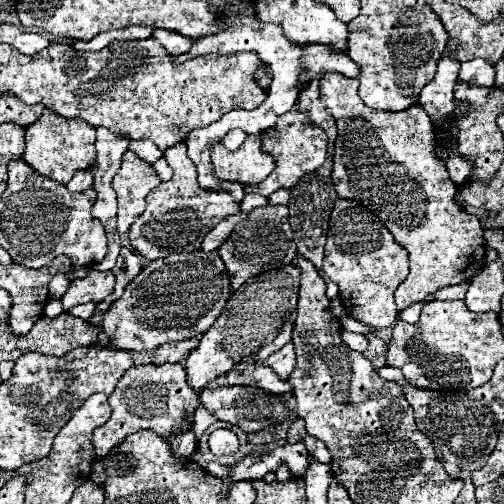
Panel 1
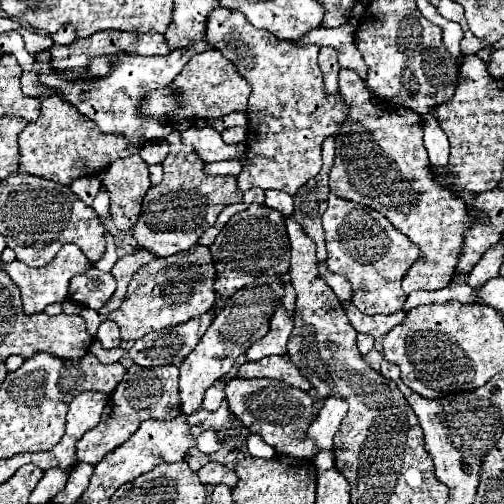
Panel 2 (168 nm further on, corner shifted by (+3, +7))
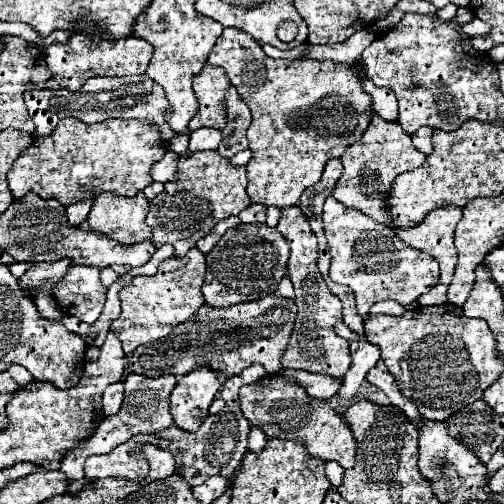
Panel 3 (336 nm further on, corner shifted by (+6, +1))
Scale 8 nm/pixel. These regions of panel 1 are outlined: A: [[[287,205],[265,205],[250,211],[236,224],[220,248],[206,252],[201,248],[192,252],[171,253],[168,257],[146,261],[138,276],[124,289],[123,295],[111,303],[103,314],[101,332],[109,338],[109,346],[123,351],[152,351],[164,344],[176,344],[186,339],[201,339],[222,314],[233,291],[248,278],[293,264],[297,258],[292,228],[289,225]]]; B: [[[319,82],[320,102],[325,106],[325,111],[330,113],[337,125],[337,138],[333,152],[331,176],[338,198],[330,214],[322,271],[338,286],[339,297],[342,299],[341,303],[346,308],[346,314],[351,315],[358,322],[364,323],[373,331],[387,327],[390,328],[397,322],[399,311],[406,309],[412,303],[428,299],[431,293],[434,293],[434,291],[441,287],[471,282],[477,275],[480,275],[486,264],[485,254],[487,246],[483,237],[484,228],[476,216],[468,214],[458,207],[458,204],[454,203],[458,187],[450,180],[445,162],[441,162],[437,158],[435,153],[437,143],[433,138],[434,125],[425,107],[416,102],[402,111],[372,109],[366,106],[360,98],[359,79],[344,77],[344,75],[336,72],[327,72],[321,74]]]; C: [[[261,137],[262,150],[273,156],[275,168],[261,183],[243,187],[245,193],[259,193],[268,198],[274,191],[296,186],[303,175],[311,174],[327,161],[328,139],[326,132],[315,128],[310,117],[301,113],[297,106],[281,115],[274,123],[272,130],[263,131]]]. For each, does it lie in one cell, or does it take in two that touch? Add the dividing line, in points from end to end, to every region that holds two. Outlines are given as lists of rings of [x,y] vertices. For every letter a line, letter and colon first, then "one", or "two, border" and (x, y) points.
A: two, border (217, 250), (227, 272), (229, 286), (232, 291)
B: two, border (338, 198), (350, 198), (367, 207), (407, 253), (408, 274), (393, 293), (398, 312)
C: one

